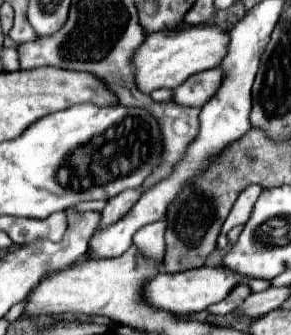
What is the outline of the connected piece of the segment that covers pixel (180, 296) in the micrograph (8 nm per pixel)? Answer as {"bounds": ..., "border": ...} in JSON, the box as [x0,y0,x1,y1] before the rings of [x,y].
{"bounds":[145,266,249,316],"border":[[[201,266],[201,268],[193,268],[193,270],[185,270],[185,272],[177,272],[177,274],[167,274],[167,272],[159,272],[147,286],[145,286],[145,298],[151,306],[155,308],[163,308],[173,312],[175,316],[187,316],[193,312],[201,312],[207,306],[227,298],[227,294],[241,282],[247,282],[249,278],[235,272],[235,270],[227,270],[225,266]]]}

